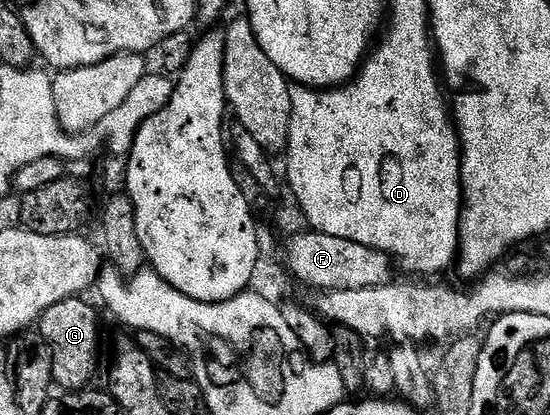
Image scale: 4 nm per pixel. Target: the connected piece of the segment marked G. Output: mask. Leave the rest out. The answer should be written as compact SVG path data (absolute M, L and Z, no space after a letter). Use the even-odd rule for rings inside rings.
M75 295L60 303L52 303L40 318L40 332L52 351L54 384L62 391L82 391L98 369L98 352L102 349L102 321L98 313ZM42 325L42 326L41 326Z

